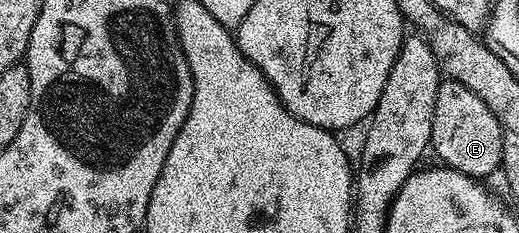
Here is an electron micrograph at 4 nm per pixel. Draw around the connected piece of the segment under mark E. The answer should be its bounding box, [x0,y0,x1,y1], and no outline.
[431,79,503,178]

